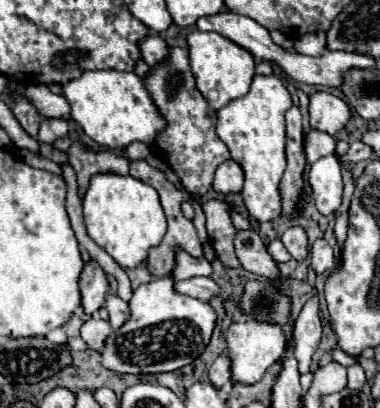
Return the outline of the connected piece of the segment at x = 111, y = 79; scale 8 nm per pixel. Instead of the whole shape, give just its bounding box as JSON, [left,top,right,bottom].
[63,69,167,149]

